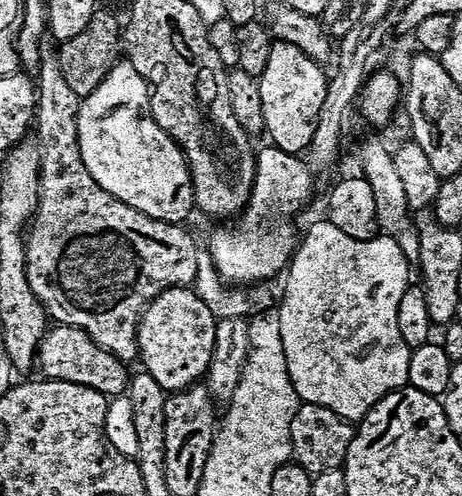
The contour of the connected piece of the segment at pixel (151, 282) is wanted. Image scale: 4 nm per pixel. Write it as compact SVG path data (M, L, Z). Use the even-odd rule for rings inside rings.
M43 37L40 45L40 65L36 72L36 129L38 125L38 204L34 217L24 231L26 240L26 276L49 318L67 327L84 329L101 347L108 349L123 361L137 360L138 320L142 308L168 287L184 287L193 284L198 272L200 249L185 231L185 226L153 219L132 205L124 205L112 193L96 185L92 173L84 169L84 161L78 148L78 104L80 97L72 93L64 73L60 73L60 61L53 38ZM66 295L75 307L66 304Z

